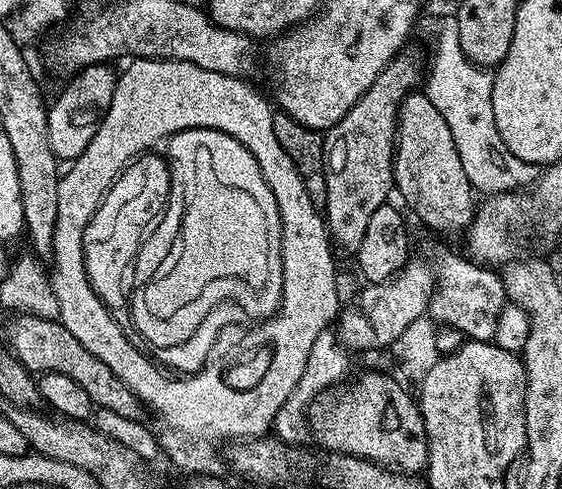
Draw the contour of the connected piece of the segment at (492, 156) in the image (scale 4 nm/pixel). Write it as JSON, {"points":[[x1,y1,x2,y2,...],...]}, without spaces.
{"points":[[449,17,449,19,437,22,433,41,435,55,430,69,428,66,425,77,426,84,429,83,426,93,431,99,431,103,435,104,443,115,443,119,447,119,447,127,451,127,451,135,455,139,455,147,462,153,463,171,467,171,469,182,474,187,501,184,497,186,505,191,517,191,528,186,538,176,538,166,528,165,523,159,511,155,498,141,497,128,493,125,492,100,488,96,481,97,478,99,477,105,475,102,469,101,466,103,465,109,461,109,461,101,457,97,475,96,481,89,481,81,477,78,476,65,466,59,459,46,456,20]]}

